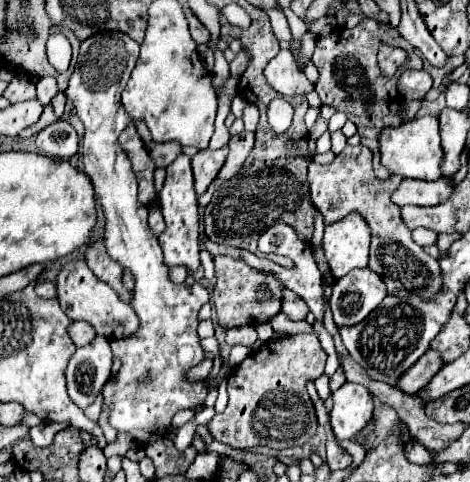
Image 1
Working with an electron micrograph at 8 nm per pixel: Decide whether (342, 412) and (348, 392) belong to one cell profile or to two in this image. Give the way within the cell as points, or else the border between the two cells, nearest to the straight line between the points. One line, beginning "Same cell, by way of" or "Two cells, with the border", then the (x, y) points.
Same cell, by way of (353, 404)

